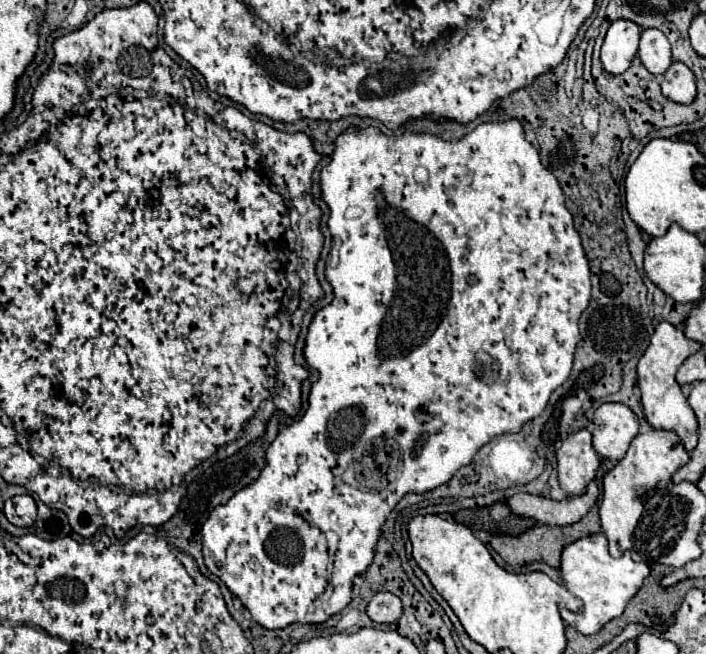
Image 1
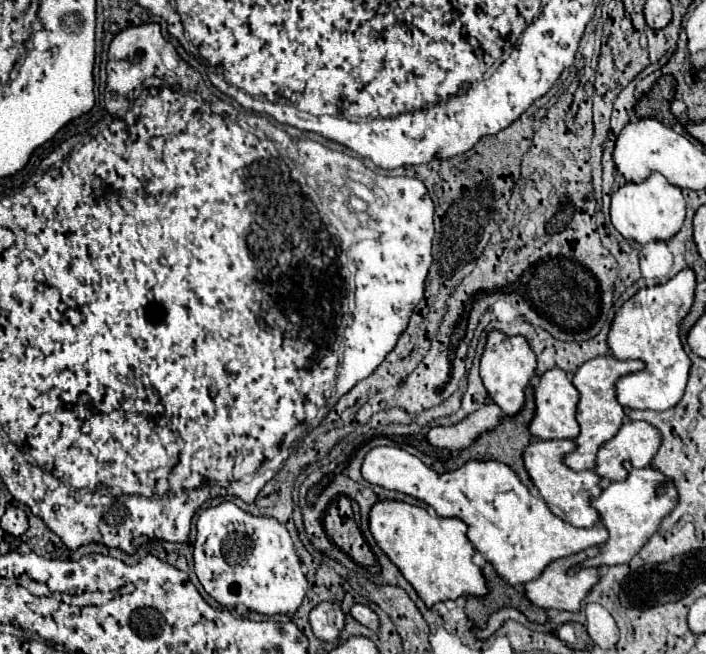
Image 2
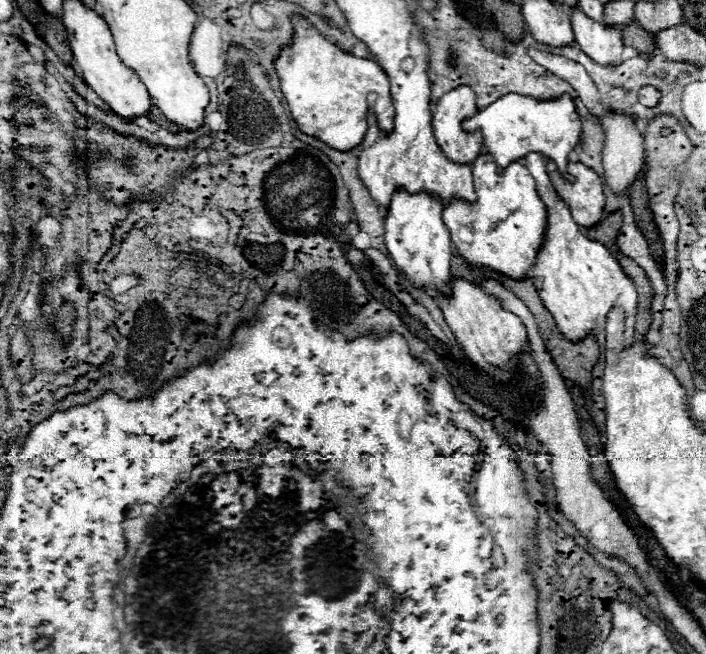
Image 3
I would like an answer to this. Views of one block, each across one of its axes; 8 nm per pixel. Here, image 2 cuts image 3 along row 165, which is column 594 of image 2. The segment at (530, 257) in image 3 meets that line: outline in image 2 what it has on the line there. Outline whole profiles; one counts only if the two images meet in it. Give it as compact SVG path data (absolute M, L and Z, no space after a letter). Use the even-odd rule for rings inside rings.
M532 440L524 450L524 464L546 506L558 518L578 528L590 528L598 522L598 512L590 506L590 498L598 496L602 488L600 488L600 478L596 476L594 470L574 472L568 466L564 466L562 456L566 452L572 452L574 448L576 448L574 440Z

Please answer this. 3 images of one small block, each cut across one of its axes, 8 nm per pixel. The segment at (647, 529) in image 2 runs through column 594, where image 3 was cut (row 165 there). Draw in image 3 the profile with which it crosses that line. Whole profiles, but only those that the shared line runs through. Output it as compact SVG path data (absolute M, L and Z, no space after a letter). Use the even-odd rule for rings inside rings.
M508 94L488 108L476 112L472 118L466 119L466 122L462 122L462 127L468 132L482 132L484 148L500 168L522 160L530 152L538 152L550 158L558 166L560 174L566 174L568 154L580 140L580 116L570 96L562 96L554 102L542 102L526 96Z

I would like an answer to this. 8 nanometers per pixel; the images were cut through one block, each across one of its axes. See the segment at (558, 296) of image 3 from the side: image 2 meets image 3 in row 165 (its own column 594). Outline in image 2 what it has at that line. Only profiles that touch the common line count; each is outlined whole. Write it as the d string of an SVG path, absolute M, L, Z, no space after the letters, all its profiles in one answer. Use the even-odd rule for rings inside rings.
M376 446L364 456L362 476L370 484L426 502L442 518L460 518L468 526L468 540L474 548L494 566L500 578L512 586L536 580L552 560L576 554L588 546L604 544L608 538L606 528L600 524L576 528L554 516L542 498L532 496L518 476L496 460L468 460L462 468L436 474L402 448Z

